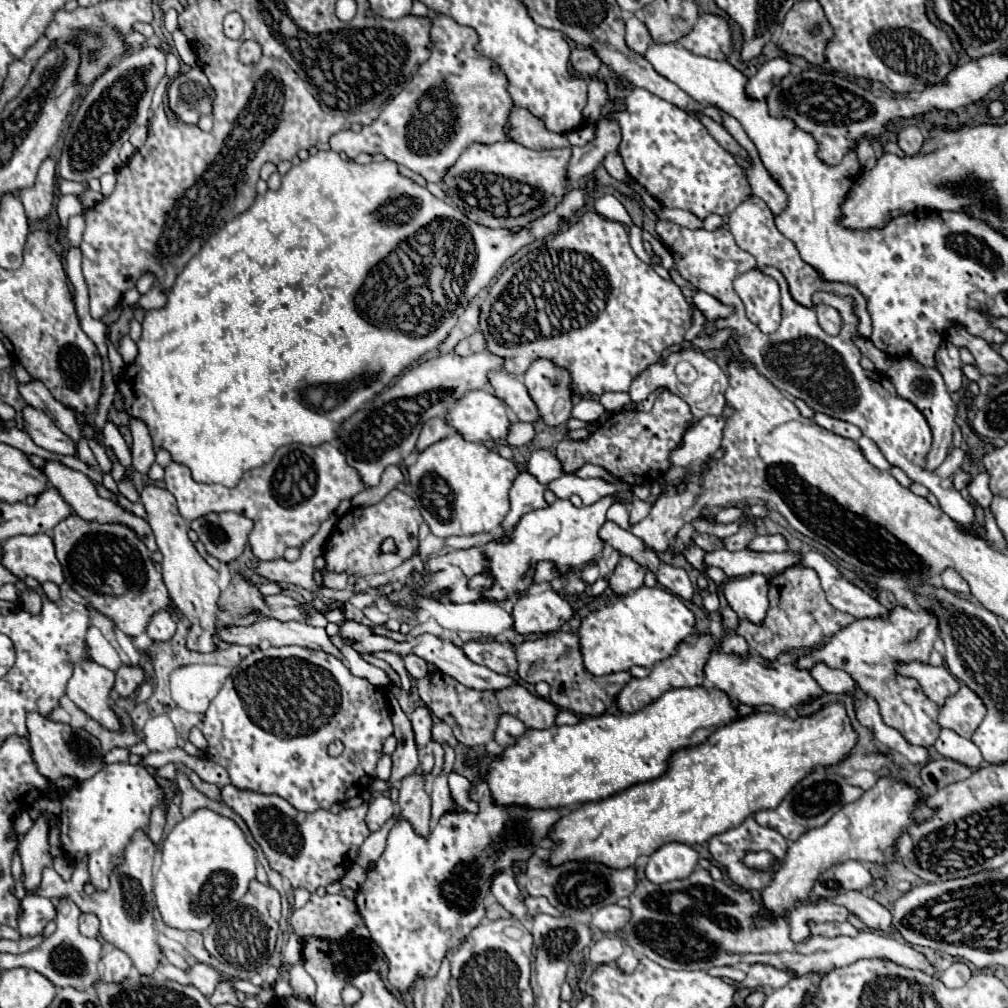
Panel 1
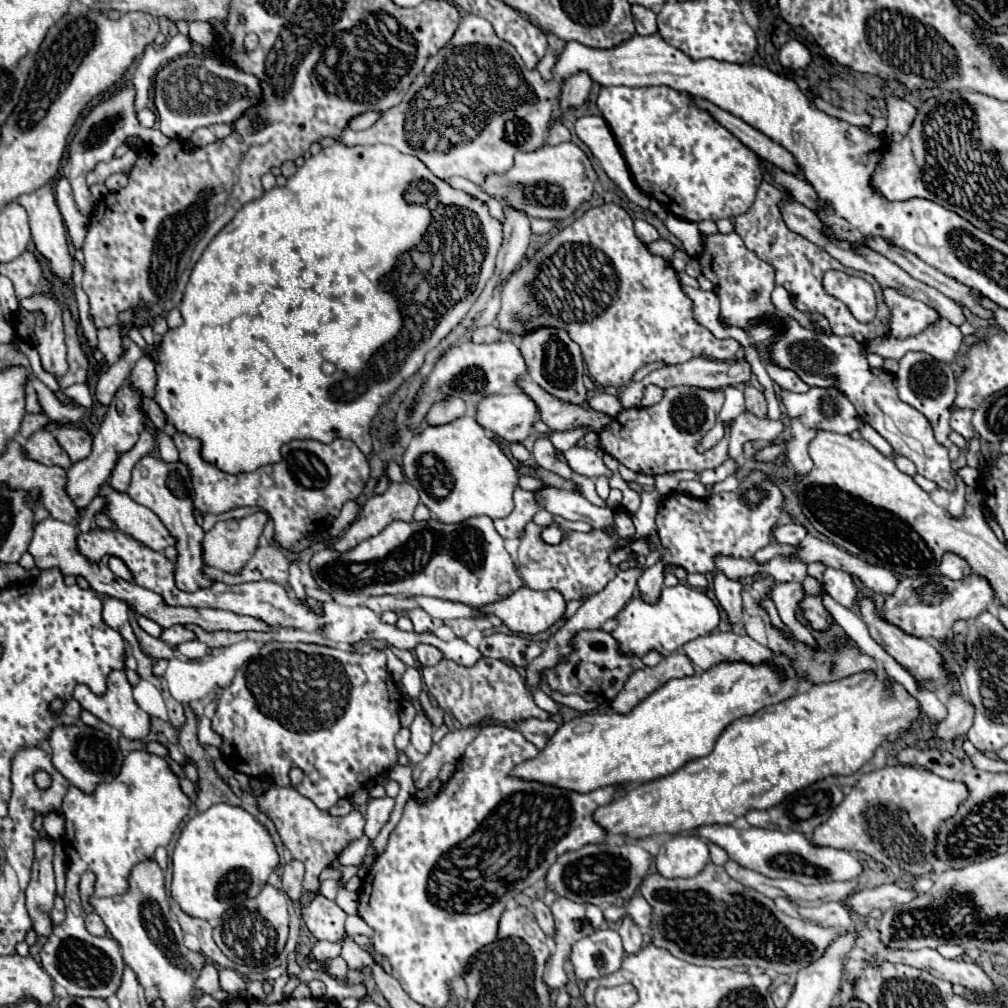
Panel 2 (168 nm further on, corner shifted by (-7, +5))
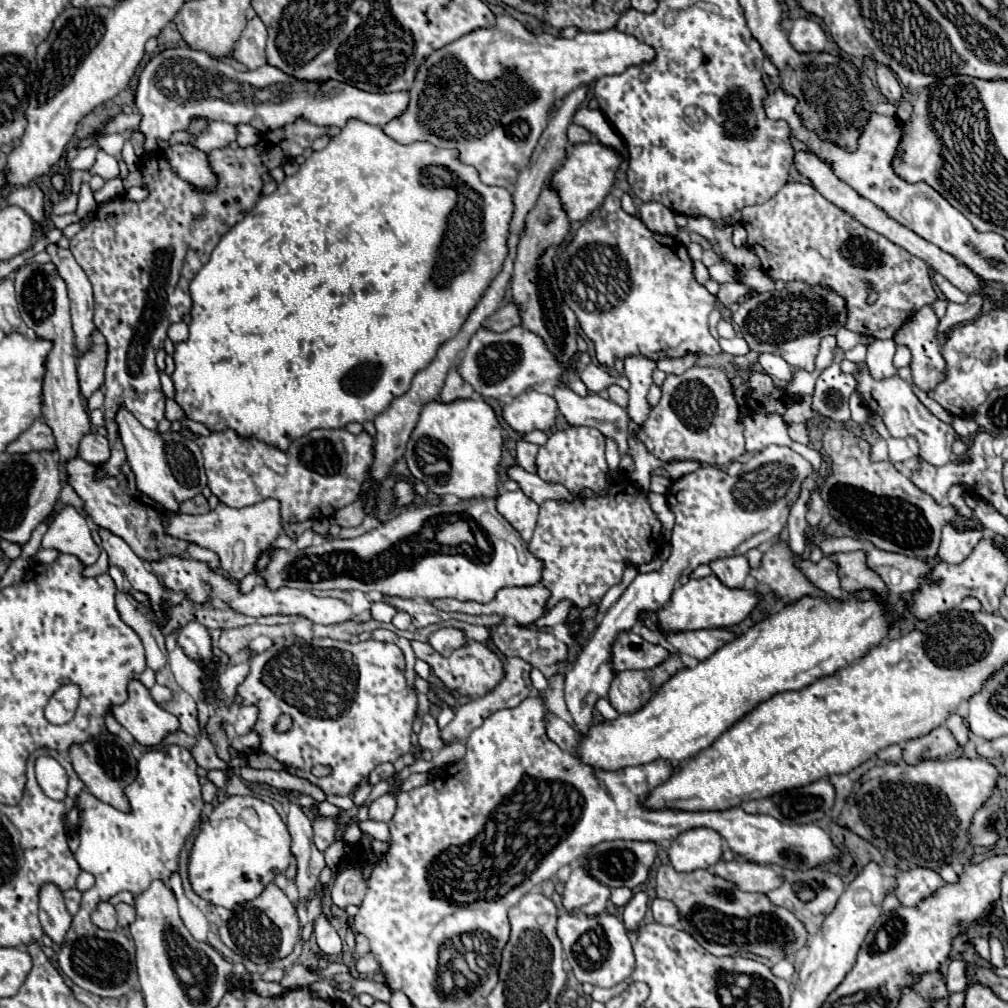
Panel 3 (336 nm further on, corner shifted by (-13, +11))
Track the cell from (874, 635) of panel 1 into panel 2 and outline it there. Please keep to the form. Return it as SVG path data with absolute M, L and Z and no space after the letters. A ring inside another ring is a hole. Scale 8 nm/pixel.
M970 573L966 579L948 579L944 575L920 575L906 577L900 581L898 589L886 599L882 615L916 637L946 637L958 619L974 619L988 609L988 605L996 599L994 589L988 579L978 573Z

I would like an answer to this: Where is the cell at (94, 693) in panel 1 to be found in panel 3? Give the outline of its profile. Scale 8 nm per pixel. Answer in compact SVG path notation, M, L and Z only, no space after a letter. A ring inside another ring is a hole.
M138 679L128 683L128 699L122 705L112 705L110 713L140 745L148 747L158 745L170 731L180 727L172 713L164 711L152 701L150 691Z

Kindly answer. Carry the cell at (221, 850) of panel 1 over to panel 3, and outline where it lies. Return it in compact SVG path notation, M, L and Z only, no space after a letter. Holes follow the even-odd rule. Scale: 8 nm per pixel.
M226 797L218 803L208 819L202 825L202 831L196 835L190 857L188 857L188 879L196 895L210 901L212 905L232 909L238 903L256 899L264 887L274 881L278 873L284 873L290 865L290 833L282 823L280 815L270 803L264 803L256 797Z

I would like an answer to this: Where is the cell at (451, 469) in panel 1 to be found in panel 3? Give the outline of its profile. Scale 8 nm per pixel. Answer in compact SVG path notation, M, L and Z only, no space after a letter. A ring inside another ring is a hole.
M482 399L454 401L452 405L432 401L424 405L404 457L410 473L440 497L456 495L460 499L494 499L498 497L502 445L504 441L498 429L498 419L492 407Z

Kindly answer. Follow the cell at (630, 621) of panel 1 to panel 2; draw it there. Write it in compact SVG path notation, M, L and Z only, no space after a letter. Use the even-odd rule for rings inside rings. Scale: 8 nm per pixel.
M684 583L676 587L664 587L658 603L648 605L640 597L634 597L618 615L618 627L612 631L612 637L620 643L620 651L628 655L642 657L650 649L656 649L658 653L676 651L684 643L708 635L714 631L720 623L720 611L718 605L704 593L696 591Z

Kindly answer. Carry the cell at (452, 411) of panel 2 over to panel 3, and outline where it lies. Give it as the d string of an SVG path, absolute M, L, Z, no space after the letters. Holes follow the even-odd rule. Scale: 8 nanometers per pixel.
M452 369L446 377L446 383L442 387L442 393L440 393L440 401L442 403L454 403L458 399L472 399L474 397L474 389L462 381L462 377L456 373L456 369Z

